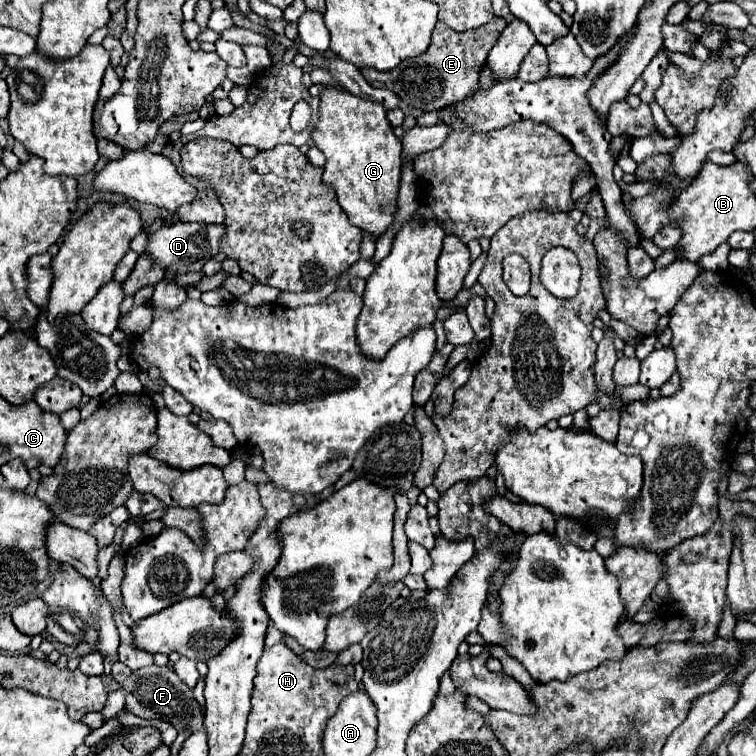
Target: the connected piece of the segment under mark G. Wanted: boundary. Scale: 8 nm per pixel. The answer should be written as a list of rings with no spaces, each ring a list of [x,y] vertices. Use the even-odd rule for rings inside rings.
[[[324,85],[320,93],[320,119],[312,131],[312,141],[326,157],[324,181],[336,191],[348,219],[380,237],[394,221],[392,213],[396,209],[402,169],[402,143],[386,119],[386,107]]]

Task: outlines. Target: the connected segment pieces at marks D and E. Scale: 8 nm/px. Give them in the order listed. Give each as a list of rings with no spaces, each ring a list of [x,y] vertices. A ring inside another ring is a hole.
[[[206,223],[164,225],[158,231],[148,235],[144,255],[154,259],[164,269],[170,267],[170,271],[174,271],[174,273],[200,271],[204,267],[204,263],[218,253],[218,243],[220,243],[222,235],[224,235],[224,225],[206,225]]]
[[[494,17],[490,23],[464,33],[456,33],[448,29],[444,23],[438,23],[432,33],[432,43],[422,55],[402,61],[392,71],[384,71],[384,73],[376,69],[360,69],[360,71],[372,87],[386,87],[394,91],[404,103],[420,111],[444,109],[446,105],[462,101],[464,97],[472,95],[478,89],[478,77],[482,65],[486,63],[486,57],[490,49],[496,45],[504,27],[506,21],[502,17]]]

